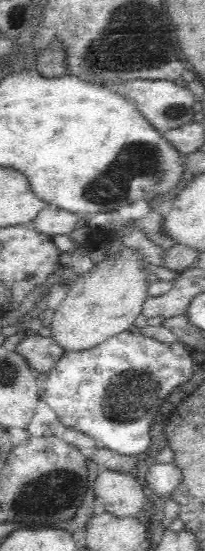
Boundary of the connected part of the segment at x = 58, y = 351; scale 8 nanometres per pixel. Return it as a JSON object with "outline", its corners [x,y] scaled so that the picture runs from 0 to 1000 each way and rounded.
{"outline":[[[244,608],[137,610],[137,613],[107,615],[78,633],[141,653],[146,662],[185,679],[229,677],[249,668],[263,668],[322,637],[283,615]]]}

